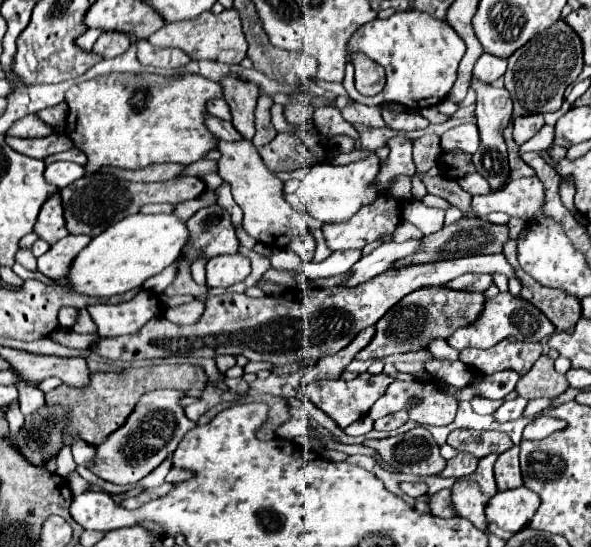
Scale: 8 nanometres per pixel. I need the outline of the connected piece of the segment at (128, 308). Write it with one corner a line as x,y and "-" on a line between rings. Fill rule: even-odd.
151,291
137,293
127,303
95,303
87,307
101,337
117,337
139,331
149,319
159,315
159,297

